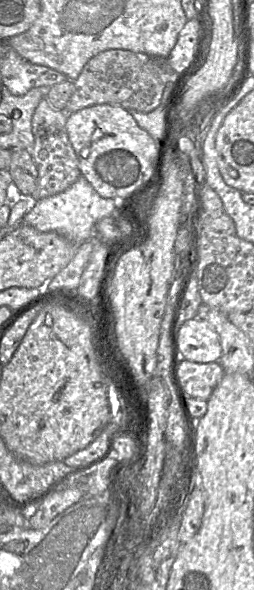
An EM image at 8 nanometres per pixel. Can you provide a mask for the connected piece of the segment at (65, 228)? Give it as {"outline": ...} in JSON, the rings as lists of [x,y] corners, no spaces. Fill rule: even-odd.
{"outline":[[[82,175],[65,191],[53,196],[31,201],[31,208],[22,223],[33,226],[40,232],[55,232],[79,247],[95,235],[95,224],[113,215],[116,211],[112,198],[102,198]]]}

